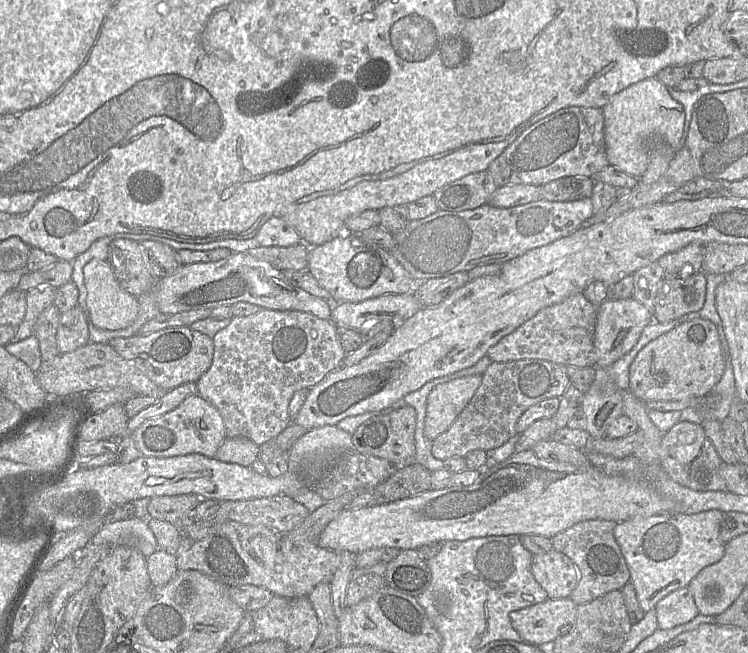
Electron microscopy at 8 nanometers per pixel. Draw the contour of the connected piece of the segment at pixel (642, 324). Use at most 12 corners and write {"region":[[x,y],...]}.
{"region":[[633,297],[598,307],[596,365],[608,368],[639,341],[653,314]]}

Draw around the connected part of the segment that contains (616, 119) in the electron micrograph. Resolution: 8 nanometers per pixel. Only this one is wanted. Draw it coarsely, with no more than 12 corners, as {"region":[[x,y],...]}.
{"region":[[656,77],[602,110],[608,162],[639,179],[682,148],[684,108]]}

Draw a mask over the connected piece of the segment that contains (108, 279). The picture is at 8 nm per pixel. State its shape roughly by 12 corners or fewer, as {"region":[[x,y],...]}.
{"region":[[107,260],[83,269],[93,325],[118,330],[139,312]]}

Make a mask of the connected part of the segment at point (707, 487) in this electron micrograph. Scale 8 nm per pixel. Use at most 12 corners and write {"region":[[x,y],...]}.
{"region":[[680,421],[660,465],[694,491],[727,491],[722,460],[702,425]]}

